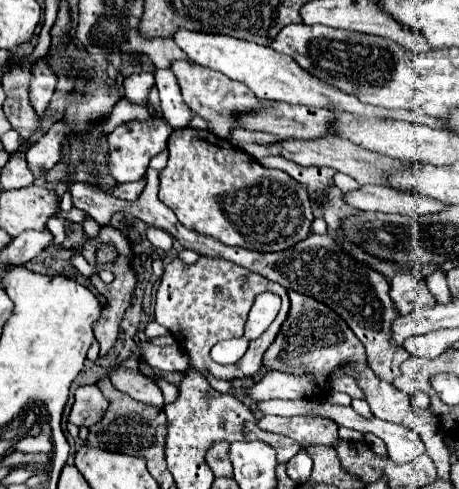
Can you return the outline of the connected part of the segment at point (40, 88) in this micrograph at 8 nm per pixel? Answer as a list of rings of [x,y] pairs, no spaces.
[[[42,62],[38,64],[34,70],[32,70],[34,78],[30,82],[30,100],[32,100],[32,106],[34,110],[44,116],[44,110],[56,90],[56,76],[54,72],[50,70],[48,62]]]

